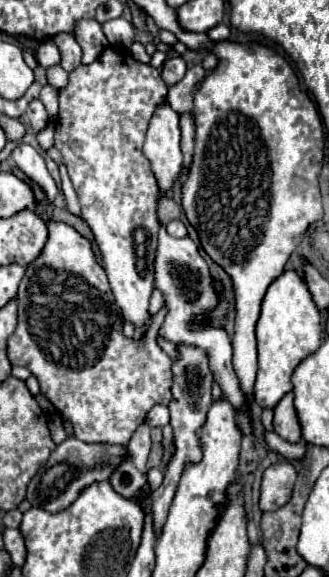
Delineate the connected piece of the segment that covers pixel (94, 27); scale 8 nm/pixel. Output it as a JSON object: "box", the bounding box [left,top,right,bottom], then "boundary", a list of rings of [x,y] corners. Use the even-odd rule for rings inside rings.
{"box":[76,19,110,65],"boundary":[[[86,19],[86,21],[78,21],[78,33],[76,33],[76,41],[82,47],[82,65],[90,65],[96,57],[102,55],[102,51],[110,45],[102,25],[96,19]]]}

